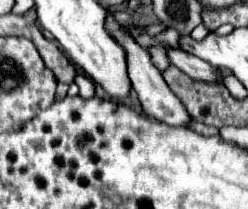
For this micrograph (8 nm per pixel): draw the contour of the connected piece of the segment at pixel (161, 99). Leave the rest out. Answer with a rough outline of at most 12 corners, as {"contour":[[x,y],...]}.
{"contour":[[114,18],[110,36],[126,50],[128,78],[150,118],[190,124],[190,114],[154,70],[148,50]]}

